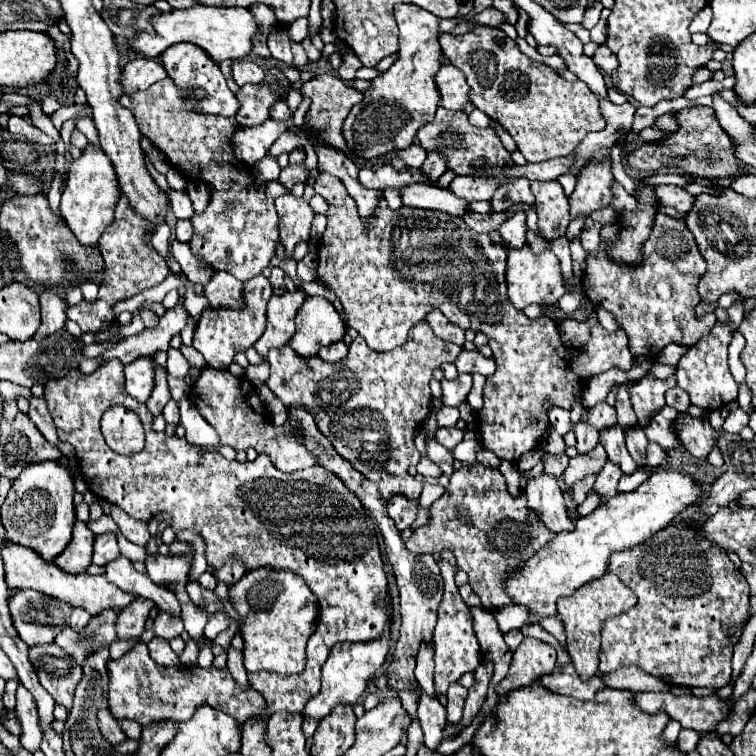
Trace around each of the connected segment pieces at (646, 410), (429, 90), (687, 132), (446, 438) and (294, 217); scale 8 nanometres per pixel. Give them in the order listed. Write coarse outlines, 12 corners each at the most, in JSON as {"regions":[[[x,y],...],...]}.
{"regions":[[[646,374],[630,386],[638,424],[666,406],[664,392],[676,378],[656,380]],[[394,6],[400,56],[344,120],[356,156],[414,144],[440,96],[438,18]],[[712,108],[678,112],[680,130],[628,158],[638,172],[674,166],[708,182],[740,162]],[[456,426],[438,428],[436,442],[452,450],[462,442],[464,432]],[[290,192],[276,198],[280,242],[292,256],[298,242],[310,238],[314,210]]]}

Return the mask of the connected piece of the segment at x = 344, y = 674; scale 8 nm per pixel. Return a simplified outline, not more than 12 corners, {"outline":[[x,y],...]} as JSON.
{"outline":[[382,640],[336,644],[322,666],[322,690],[304,716],[322,720],[338,704],[354,706],[384,664]]}

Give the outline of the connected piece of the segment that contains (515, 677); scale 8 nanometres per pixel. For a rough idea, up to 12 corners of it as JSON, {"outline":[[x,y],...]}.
{"outline":[[524,638],[496,694],[532,686],[556,666],[556,650]]}

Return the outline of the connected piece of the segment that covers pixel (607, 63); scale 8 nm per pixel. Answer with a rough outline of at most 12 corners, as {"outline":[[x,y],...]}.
{"outline":[[600,44],[592,56],[598,68],[612,74],[618,58],[610,48]]}

